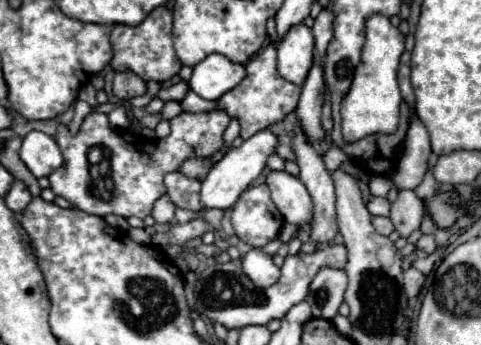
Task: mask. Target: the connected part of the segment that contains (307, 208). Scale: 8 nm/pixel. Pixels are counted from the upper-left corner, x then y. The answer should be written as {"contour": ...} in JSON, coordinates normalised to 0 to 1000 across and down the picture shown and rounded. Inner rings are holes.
{"contour":[[[561,499],[553,510],[553,539],[565,557],[565,586],[582,609],[595,643],[611,655],[632,655],[653,643],[653,591],[636,539],[603,510],[599,499]]]}

